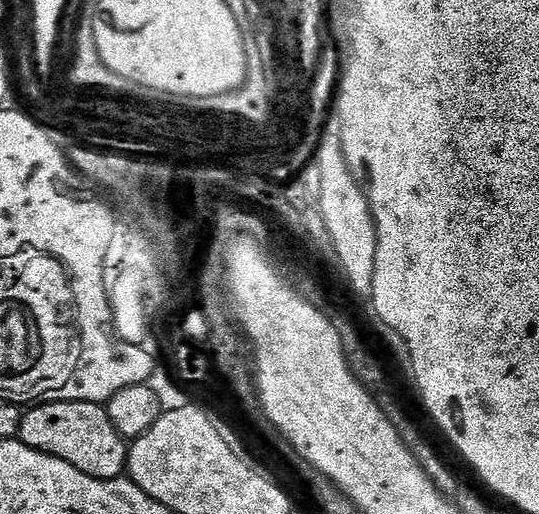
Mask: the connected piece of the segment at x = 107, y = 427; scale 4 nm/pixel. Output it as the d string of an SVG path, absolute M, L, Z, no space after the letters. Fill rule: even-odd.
M45 402L36 404L23 414L23 422L19 426L17 437L29 448L65 460L65 464L73 464L73 468L77 468L94 478L101 480L122 478L127 470L128 439L119 435L113 420L109 420L106 405L97 402Z

